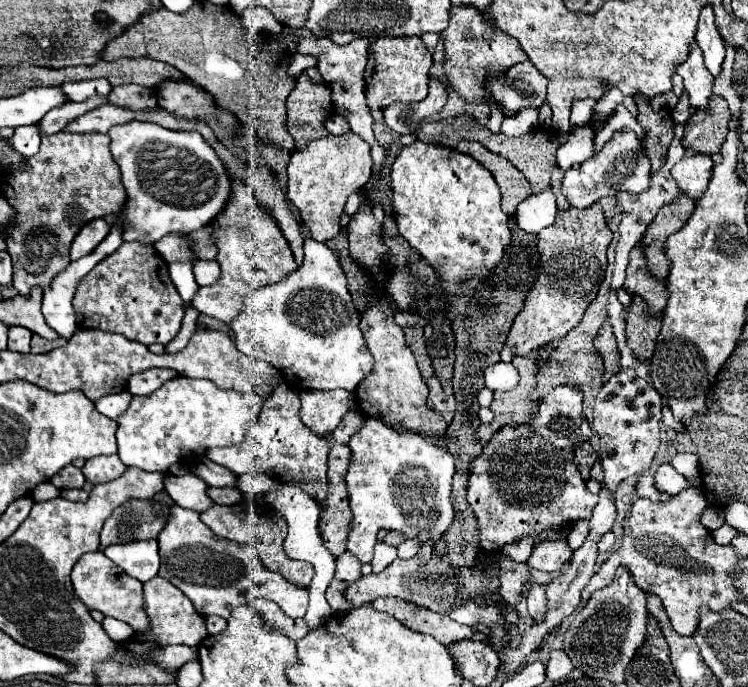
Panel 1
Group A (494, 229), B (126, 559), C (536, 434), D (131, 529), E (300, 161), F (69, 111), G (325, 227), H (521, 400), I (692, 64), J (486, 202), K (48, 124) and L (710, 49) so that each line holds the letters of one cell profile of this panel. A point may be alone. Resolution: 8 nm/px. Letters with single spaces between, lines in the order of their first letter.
A J
B
C
D
E G
F K
H
I
L

